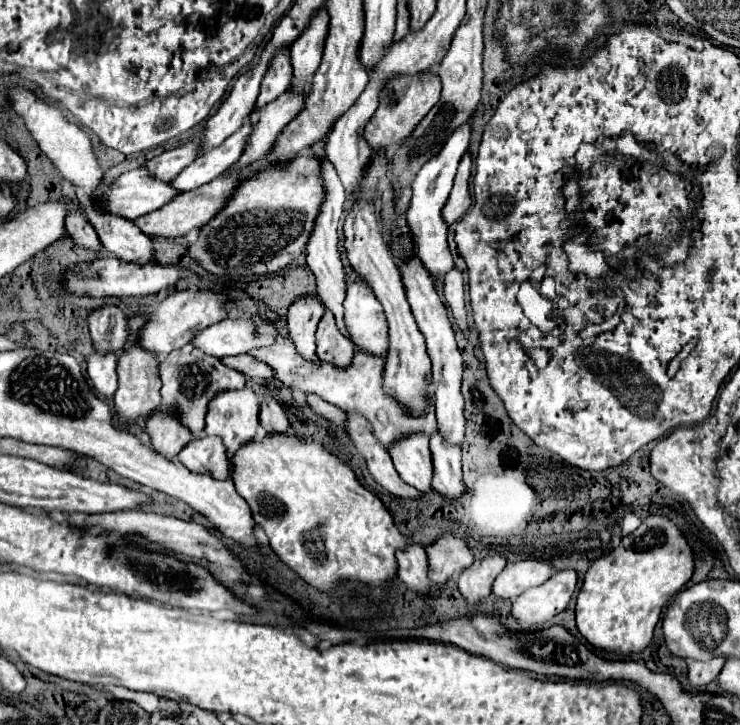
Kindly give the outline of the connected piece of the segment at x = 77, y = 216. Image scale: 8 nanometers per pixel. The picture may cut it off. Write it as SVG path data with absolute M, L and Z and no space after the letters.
M72 212L66 218L66 230L68 230L68 236L74 240L76 246L80 246L84 250L94 250L94 252L104 250L94 226L90 226L90 222L88 222L88 218L84 214Z

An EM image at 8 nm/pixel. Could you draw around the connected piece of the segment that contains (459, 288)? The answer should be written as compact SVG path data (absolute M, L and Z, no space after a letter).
M456 268L444 276L444 298L456 318L458 328L468 338L470 330L468 330L468 316L466 316L466 302L464 302L464 280L462 280L462 272Z

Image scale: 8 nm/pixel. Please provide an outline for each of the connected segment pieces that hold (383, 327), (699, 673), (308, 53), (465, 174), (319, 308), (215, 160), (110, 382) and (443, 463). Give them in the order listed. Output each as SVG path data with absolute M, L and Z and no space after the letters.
M364 280L348 286L344 300L344 322L348 330L346 338L354 344L354 350L376 354L386 360L390 346L388 322L380 302Z
M714 658L712 662L688 660L688 682L692 686L706 686L712 680L716 680L722 666L724 666L724 658Z
M322 6L318 14L314 14L314 22L302 30L298 40L294 40L294 46L290 48L292 56L292 66L294 66L294 80L292 86L296 92L306 90L310 86L310 76L316 72L320 58L322 58L322 48L324 40L328 34L328 14Z
M466 152L460 160L460 166L458 166L458 174L456 174L456 180L454 180L454 188L450 192L450 198L442 210L442 216L446 220L446 224L452 224L456 222L472 204L472 198L470 198L470 190L468 190L468 180L470 180L470 166L472 166L472 160L470 160L470 154Z
M300 298L296 300L288 314L286 314L286 326L290 340L294 342L298 354L310 362L320 362L316 356L316 344L314 334L316 326L324 314L324 306L316 298Z
M246 122L238 132L234 132L230 138L226 138L226 142L222 146L198 156L192 162L192 166L182 170L182 174L178 174L178 178L174 178L174 186L178 186L178 190L182 190L182 192L188 192L188 190L194 190L206 182L212 182L214 178L218 178L224 170L228 170L240 158L250 132L252 132L252 126Z
M90 354L88 356L88 378L90 384L94 388L94 392L98 394L98 398L106 398L112 400L116 388L118 388L118 380L116 380L116 356L114 354Z
M436 432L430 438L430 450L434 458L434 490L440 494L440 498L458 500L466 490L462 482L460 446L444 446L442 436Z

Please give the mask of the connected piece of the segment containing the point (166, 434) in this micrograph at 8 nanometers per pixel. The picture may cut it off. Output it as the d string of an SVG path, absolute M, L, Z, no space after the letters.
M156 410L150 414L146 432L152 438L152 448L158 450L158 454L166 454L166 458L176 458L176 454L192 440L190 432L176 420L172 412L164 414Z

